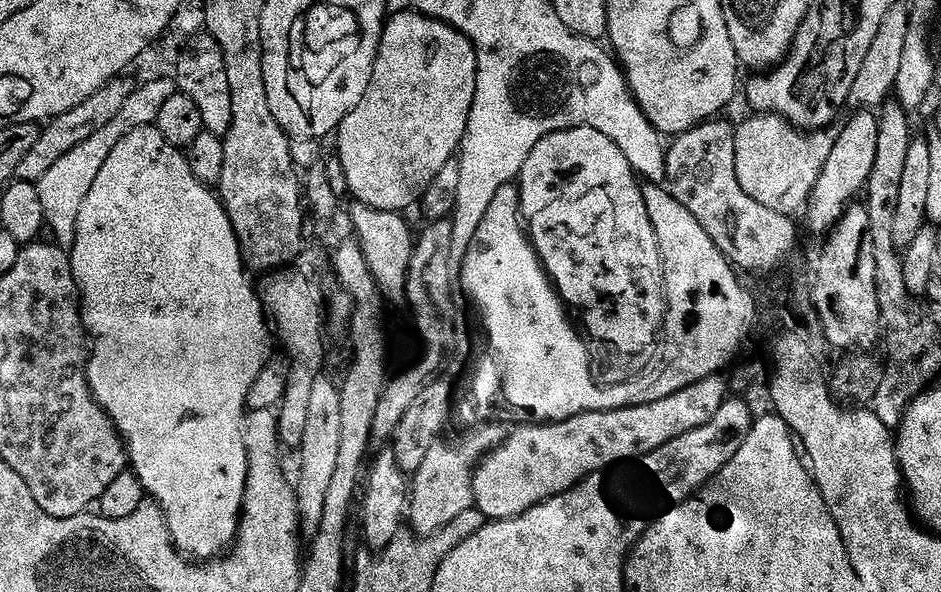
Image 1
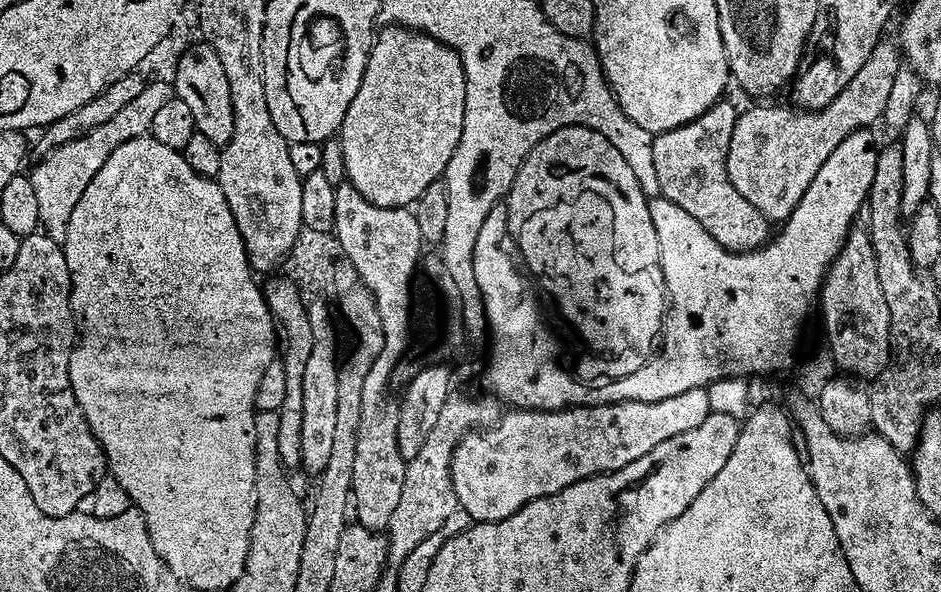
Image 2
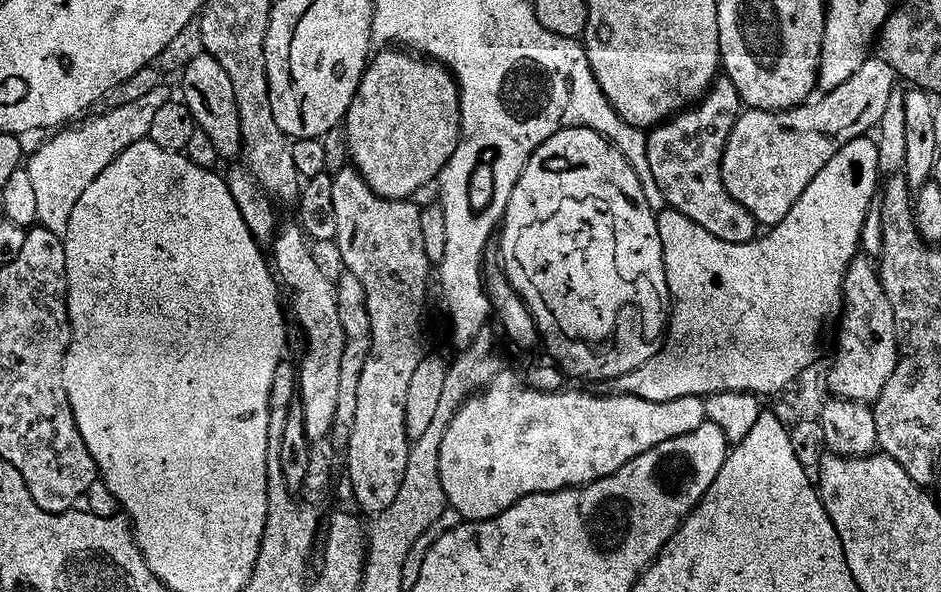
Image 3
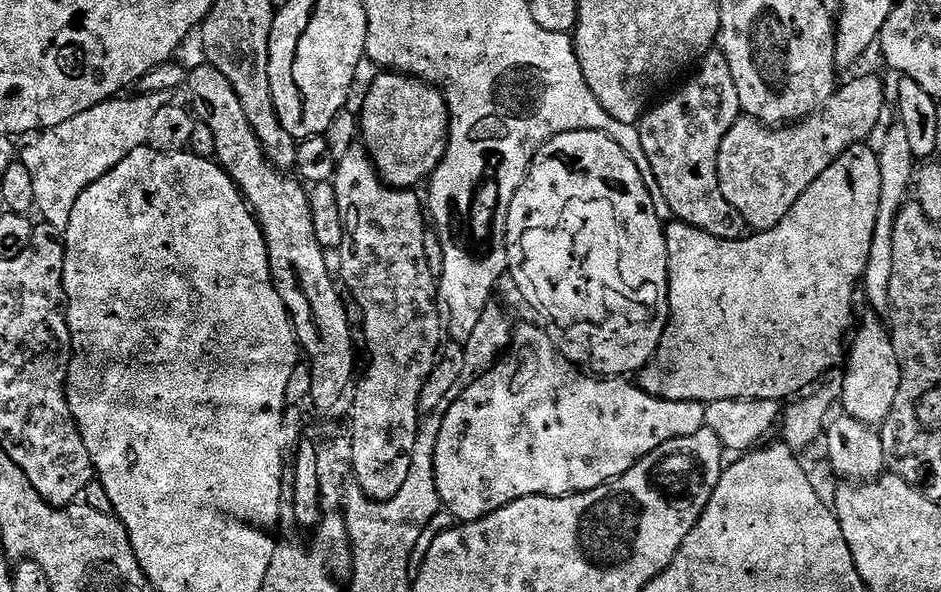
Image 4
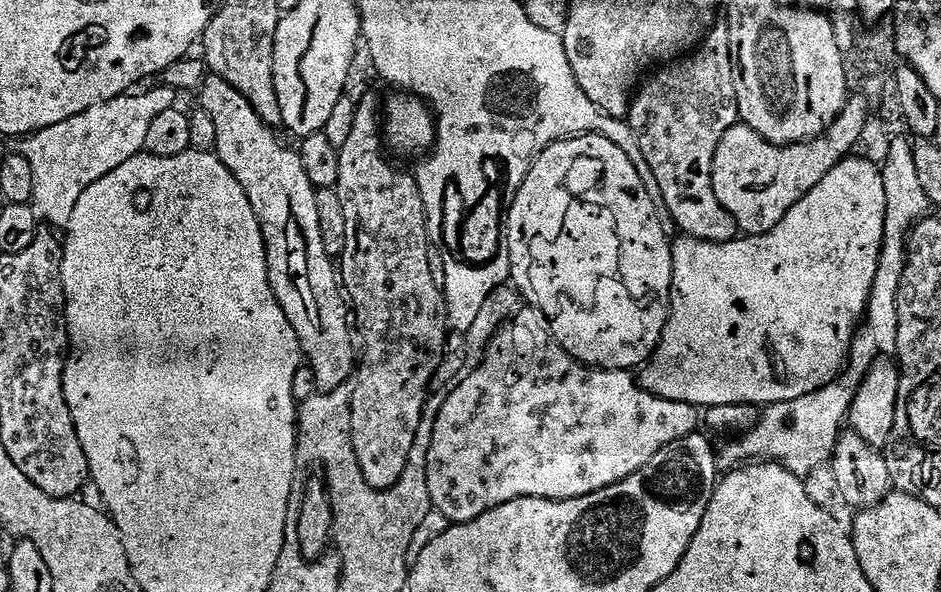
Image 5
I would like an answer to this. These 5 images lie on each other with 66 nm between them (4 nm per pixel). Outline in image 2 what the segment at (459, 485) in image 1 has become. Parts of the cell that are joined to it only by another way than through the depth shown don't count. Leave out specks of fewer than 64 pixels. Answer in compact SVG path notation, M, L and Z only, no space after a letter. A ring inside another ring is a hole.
M436 426L418 458L408 462L402 502L398 502L398 510L394 510L392 526L386 536L388 568L402 569L415 548L428 536L438 535L446 524L446 518L454 515L459 508L460 503L452 485L452 436L444 436L444 428Z

